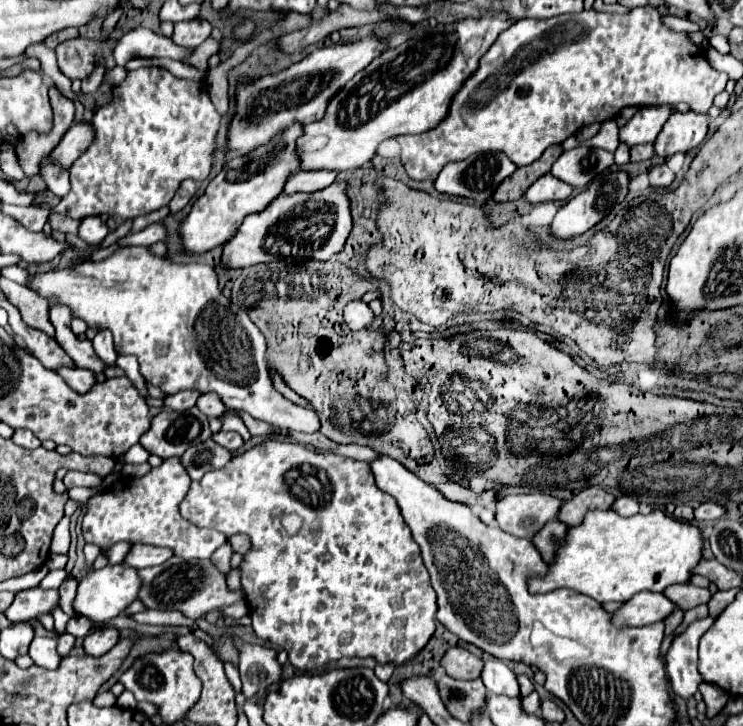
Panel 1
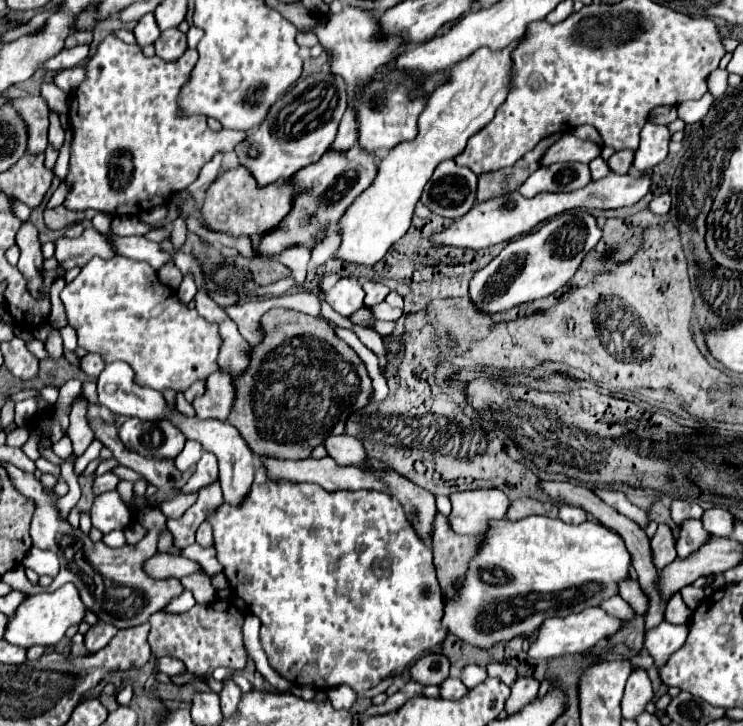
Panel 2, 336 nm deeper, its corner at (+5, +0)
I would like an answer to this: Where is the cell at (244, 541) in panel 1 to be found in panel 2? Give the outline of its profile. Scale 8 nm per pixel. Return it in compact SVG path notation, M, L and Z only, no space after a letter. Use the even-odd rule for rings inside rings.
M202 523L196 531L196 543L202 547L214 547L214 535L210 523Z

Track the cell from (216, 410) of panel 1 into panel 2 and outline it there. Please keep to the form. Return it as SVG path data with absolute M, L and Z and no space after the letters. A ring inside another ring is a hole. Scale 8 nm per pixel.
M216 371L206 379L206 393L198 397L192 405L196 409L196 417L200 419L226 421L232 403L234 403L232 379L222 371Z

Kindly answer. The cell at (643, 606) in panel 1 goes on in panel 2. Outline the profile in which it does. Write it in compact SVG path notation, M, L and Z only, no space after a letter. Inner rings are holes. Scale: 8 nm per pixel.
M588 607L580 613L572 613L564 619L546 619L540 627L538 639L530 645L528 657L548 659L548 657L554 657L554 655L580 655L586 649L590 649L592 645L596 645L600 639L612 637L614 633L618 633L622 629L622 625L624 625L622 619L608 615L600 607Z

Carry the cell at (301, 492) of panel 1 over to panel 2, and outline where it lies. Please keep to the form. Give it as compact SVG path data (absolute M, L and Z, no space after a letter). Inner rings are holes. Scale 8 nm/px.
M256 469L254 483L248 491L248 499L240 503L240 507L228 507L222 503L214 513L208 515L208 523L214 529L214 541L218 559L224 567L224 575L228 577L228 585L232 595L244 599L248 609L262 621L260 641L262 649L270 661L270 665L288 681L296 685L314 685L318 689L338 687L342 683L352 685L358 693L376 687L382 679L402 671L416 657L420 657L426 649L436 649L438 643L446 637L446 629L442 629L444 615L444 599L440 595L440 585L436 579L436 569L432 567L432 549L418 539L414 529L410 527L404 509L392 497L378 491L324 491L314 483L292 483L292 481L272 481L266 475L266 469Z

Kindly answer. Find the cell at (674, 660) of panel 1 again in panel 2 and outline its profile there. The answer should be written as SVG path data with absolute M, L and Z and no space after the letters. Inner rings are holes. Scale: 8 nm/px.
M668 621L660 623L658 627L646 631L644 647L654 657L654 665L662 667L674 651L678 651L688 637L688 625L672 625Z

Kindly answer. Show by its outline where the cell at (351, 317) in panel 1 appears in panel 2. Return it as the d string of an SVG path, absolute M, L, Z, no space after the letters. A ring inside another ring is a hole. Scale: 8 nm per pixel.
M342 277L332 289L326 289L326 301L334 311L348 317L364 307L364 289L356 277Z

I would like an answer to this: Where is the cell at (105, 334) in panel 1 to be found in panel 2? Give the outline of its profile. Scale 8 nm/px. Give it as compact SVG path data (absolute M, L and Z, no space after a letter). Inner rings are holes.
M116 361L98 377L98 401L116 415L138 419L166 419L166 401L160 391L138 385L128 363Z

